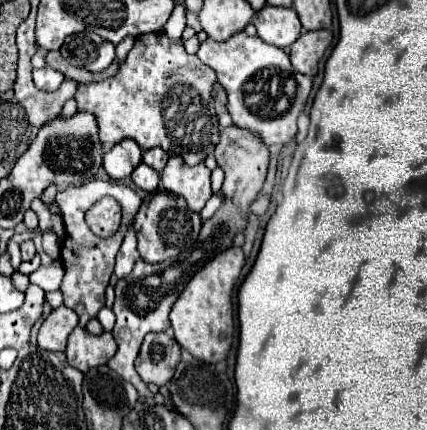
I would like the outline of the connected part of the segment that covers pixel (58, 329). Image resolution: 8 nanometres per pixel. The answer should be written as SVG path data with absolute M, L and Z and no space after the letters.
M71 308L53 310L39 328L39 348L49 352L63 352L67 348L67 336L77 326L77 314Z

